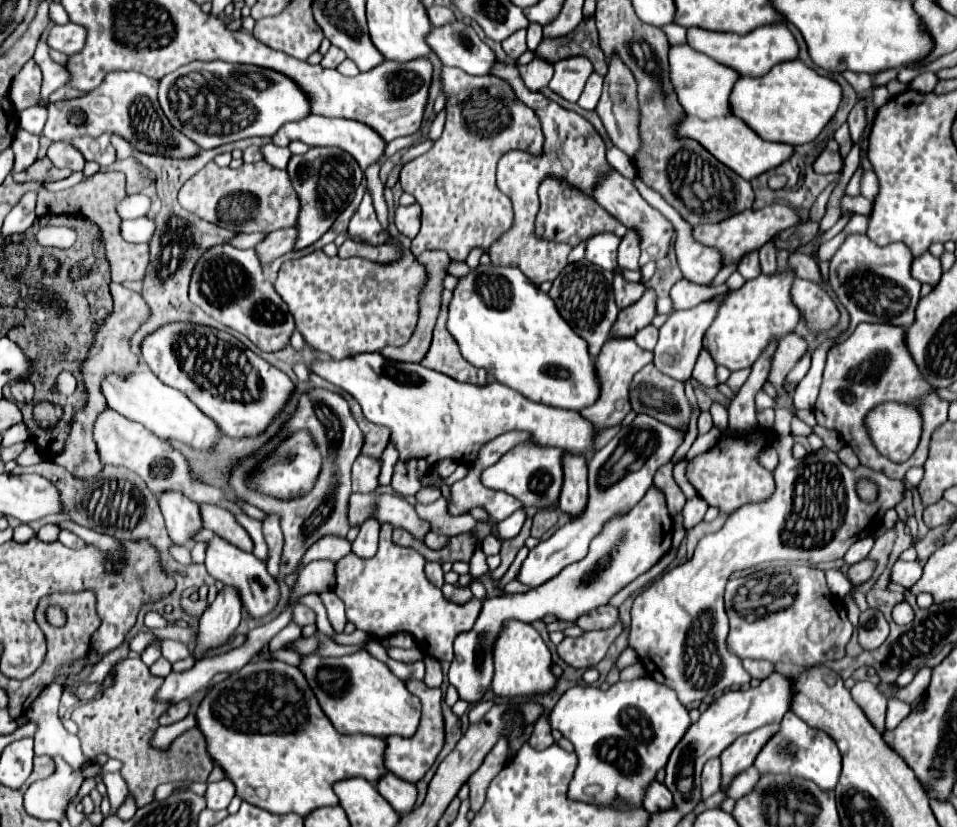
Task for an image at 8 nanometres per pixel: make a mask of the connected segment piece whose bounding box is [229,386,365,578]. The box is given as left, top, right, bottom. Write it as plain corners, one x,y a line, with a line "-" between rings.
309,386
299,396
297,408
291,414
291,418
287,420
287,426
295,428
295,430
297,428
313,430
313,438
317,442
317,448
323,454
321,478
317,478
315,488
307,496
297,498
295,502
277,502
275,498
255,494
253,490
245,488
245,484
241,480
243,470
239,466
231,466
231,476
229,476
231,490
235,492
237,498
261,508
263,512
269,512
269,514
275,512
275,514
281,516
281,528
283,528
283,538
285,538
281,564
279,564
281,578
295,574
299,570
299,564
301,564
307,548
311,544
315,544
317,540
321,540
323,536
339,536
339,538
347,536
347,532
349,532
347,500
349,500
349,494
351,494
351,466
361,452
361,444
365,442
363,432
359,430
355,418
351,416
347,400
339,392
333,392
333,390
327,390
327,388

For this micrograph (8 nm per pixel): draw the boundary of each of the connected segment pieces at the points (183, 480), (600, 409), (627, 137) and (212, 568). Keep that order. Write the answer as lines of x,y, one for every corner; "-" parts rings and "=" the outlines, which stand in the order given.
103,410
97,416
97,420
93,424
93,440
97,444
97,452
99,452
101,462
117,464
117,466
125,466
125,468
133,470
135,474
139,474
145,480
145,484
149,486
149,490
153,490
155,496
161,494
161,490
181,488
183,494
189,496
193,502
217,504
223,498
223,492
219,488
197,482
189,474
187,460
183,458
181,452
173,450
165,440
161,440
153,432
145,430
145,426
123,418
115,410
=
617,338
617,340
609,340
605,342
601,354
595,358
595,374
597,374
597,382
599,382
599,398
595,404
579,410
579,414
593,426
593,432
599,436
605,428
617,426
621,424
621,420
631,412
629,406
629,382
633,378
635,372
639,372
645,364
649,364
653,360
653,354
647,350
641,350
635,340
627,340
627,338
=
615,58
609,64
609,72
605,76
605,86
603,86
603,96
597,104
597,114
611,142
619,150
623,150
627,156
633,156
633,150
637,150
637,92
635,92
633,74
629,74
629,68
619,58
=
199,530
195,536
193,536
195,542
205,542
207,544
207,550
205,550
205,566
207,566
207,572
215,578
215,580
221,580
225,586
237,586
239,594
241,594
241,600
243,600
243,606
247,608
247,612
255,618
259,616
265,616
269,614
277,600
279,600
279,586
275,582
275,578
269,576
267,568
265,568
265,562
261,562
259,558
255,558
251,552
243,552
243,550
237,550
237,546
229,544
227,540
219,538
215,532
211,530

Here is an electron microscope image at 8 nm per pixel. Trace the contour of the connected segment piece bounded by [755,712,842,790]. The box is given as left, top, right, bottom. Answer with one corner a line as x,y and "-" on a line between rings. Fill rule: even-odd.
787,712
781,722
779,734
767,742
767,746
757,756
755,766
761,774
763,772
791,772
795,776
817,782
817,786
821,786
823,790
833,790
841,774
842,757
835,741
829,735
821,730
809,728
805,722
801,722
801,718

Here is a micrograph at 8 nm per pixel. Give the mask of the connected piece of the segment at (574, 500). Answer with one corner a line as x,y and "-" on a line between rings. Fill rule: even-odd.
563,454
563,486
559,510
577,516
587,502
587,458
585,454

